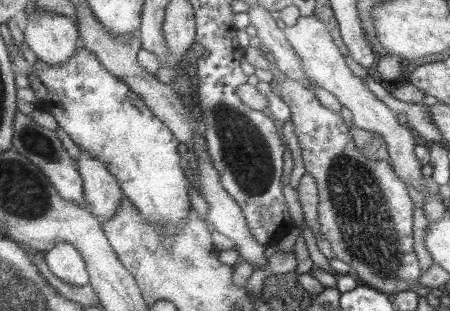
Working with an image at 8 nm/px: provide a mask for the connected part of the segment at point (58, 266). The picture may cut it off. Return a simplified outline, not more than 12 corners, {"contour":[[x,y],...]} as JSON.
{"contour":[[73,244],[44,253],[49,271],[77,287],[89,285],[84,258]]}

